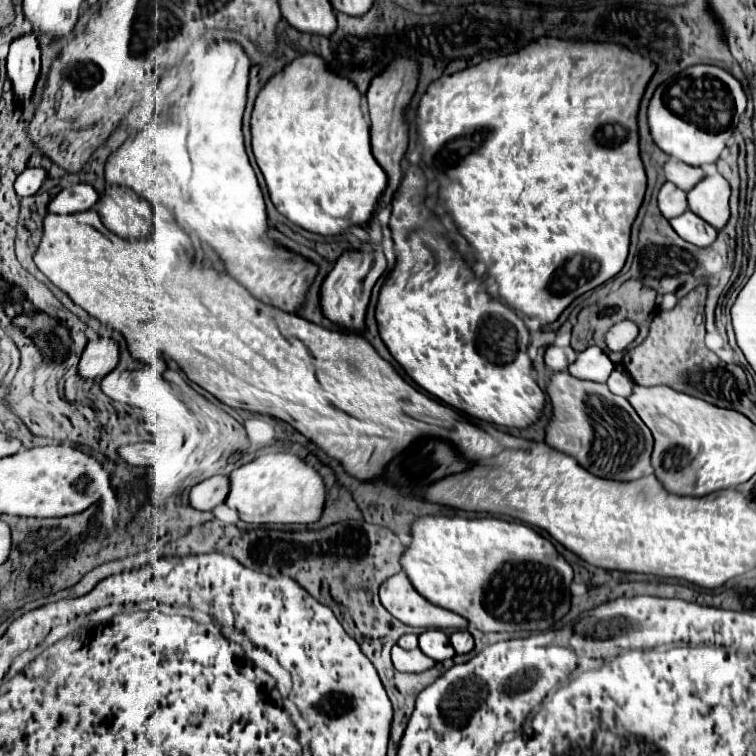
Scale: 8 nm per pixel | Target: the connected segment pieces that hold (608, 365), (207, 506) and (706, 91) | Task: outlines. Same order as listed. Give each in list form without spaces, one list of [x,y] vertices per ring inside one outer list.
[[[589,346],[585,352],[577,354],[577,360],[569,366],[569,374],[573,374],[579,380],[605,382],[613,368],[613,362],[599,346]]]
[[[211,476],[209,480],[197,484],[191,494],[189,502],[197,510],[213,510],[215,506],[223,504],[229,494],[229,478],[227,476]]]
[[[697,64],[669,78],[655,90],[649,104],[649,128],[653,140],[665,154],[689,166],[715,164],[745,106],[747,96],[735,76],[719,66]]]

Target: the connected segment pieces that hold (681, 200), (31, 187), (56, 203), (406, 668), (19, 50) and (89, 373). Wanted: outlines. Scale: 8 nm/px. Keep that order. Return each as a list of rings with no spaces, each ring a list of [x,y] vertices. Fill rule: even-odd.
[[[665,182],[661,192],[659,192],[659,210],[661,214],[671,220],[675,216],[681,216],[689,206],[687,206],[687,194],[681,192],[675,184],[671,182]]]
[[[27,168],[15,180],[15,192],[17,192],[17,196],[19,198],[33,196],[41,188],[43,180],[45,180],[45,170],[41,170],[41,168]]]
[[[73,184],[63,188],[49,204],[49,214],[75,214],[93,208],[99,200],[99,194],[89,184]]]
[[[395,644],[391,650],[391,658],[399,672],[425,672],[435,666],[435,662],[431,658],[427,658],[419,648],[403,650]]]
[[[35,32],[15,38],[7,54],[7,74],[13,82],[15,100],[23,102],[31,96],[41,70],[41,52]]]
[[[99,338],[97,342],[87,344],[79,362],[79,376],[85,380],[101,380],[115,370],[117,362],[119,362],[117,344],[109,338]]]

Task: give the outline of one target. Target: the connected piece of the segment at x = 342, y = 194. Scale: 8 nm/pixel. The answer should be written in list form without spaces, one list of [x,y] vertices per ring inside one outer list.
[[[303,54],[287,64],[283,74],[275,74],[267,80],[255,100],[251,116],[251,146],[275,208],[309,232],[335,236],[347,228],[369,222],[377,198],[387,186],[387,174],[371,154],[369,126],[361,112],[361,94],[357,86],[347,78],[333,72],[329,76],[329,70],[317,68],[327,68],[327,62],[317,54]]]

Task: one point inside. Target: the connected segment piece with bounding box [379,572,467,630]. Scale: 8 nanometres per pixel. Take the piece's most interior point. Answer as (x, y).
(397, 594)

